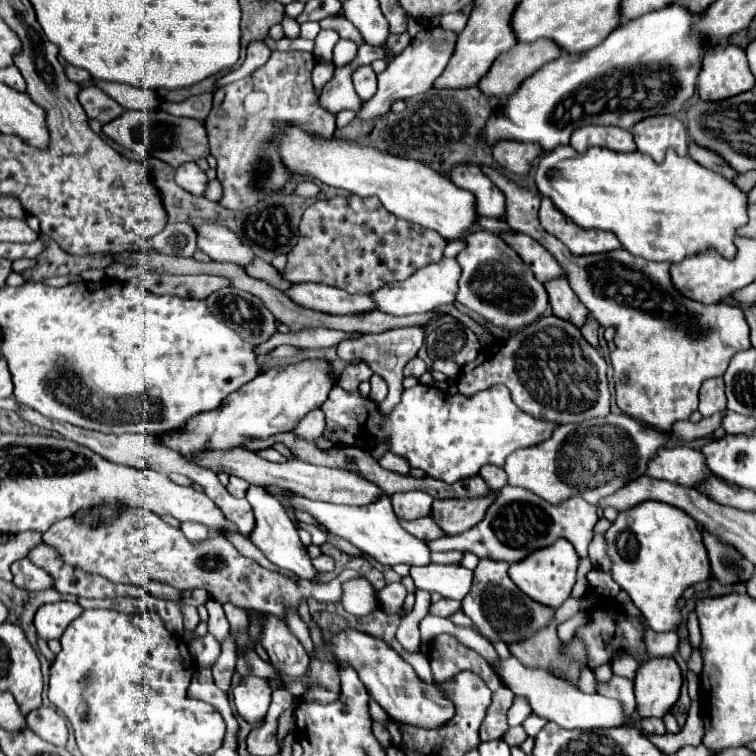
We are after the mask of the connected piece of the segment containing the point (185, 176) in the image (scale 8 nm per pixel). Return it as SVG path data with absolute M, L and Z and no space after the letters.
M187 162L175 170L175 182L191 194L203 194L207 186L207 176L195 162Z

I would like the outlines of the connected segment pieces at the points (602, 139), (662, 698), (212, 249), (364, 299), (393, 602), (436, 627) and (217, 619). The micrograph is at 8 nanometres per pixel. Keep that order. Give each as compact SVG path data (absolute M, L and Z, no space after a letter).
M581 126L571 136L571 146L585 154L587 148L601 146L615 152L635 152L633 134L619 126Z
M651 658L643 662L635 676L635 698L639 714L643 718L661 718L677 702L681 684L681 668L673 658Z
M201 224L197 226L197 234L199 248L215 262L233 262L241 268L247 268L255 260L251 248L221 224Z
M313 282L293 284L287 296L303 308L325 306L325 308L311 308L311 310L325 312L325 314L341 314L341 316L361 314L361 312L371 312L377 308L375 300L369 294L349 294L329 284L313 284Z
M393 582L393 584L387 584L383 590L377 592L377 602L385 614L393 616L403 606L405 596L407 596L405 586L401 582Z
M427 614L421 622L419 622L419 630L421 630L421 640L433 640L435 636L439 636L441 632L451 632L451 622L447 618L439 618L433 614Z
M209 600L207 604L207 610L209 610L209 632L219 640L219 642L225 642L227 636L229 636L229 622L223 614L223 608L219 602L215 600Z

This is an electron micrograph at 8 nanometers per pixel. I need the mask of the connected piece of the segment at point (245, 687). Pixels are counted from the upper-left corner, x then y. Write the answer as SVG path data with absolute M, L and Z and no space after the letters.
M247 676L233 688L233 702L237 714L249 724L263 722L271 704L271 684L265 678Z

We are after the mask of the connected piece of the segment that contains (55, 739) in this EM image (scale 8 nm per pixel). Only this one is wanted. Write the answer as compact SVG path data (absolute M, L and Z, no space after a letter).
M37 708L27 714L27 726L41 736L43 740L55 744L55 746L65 746L67 742L67 722L65 718L55 710L55 708Z

